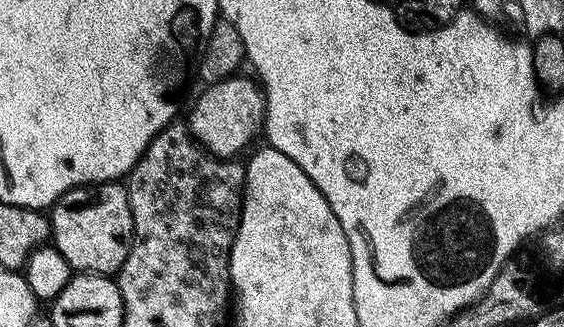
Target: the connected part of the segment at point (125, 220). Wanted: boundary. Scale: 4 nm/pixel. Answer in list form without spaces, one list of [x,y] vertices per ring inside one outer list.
[[[118,181],[111,182],[109,212],[99,222],[101,210],[101,196],[93,196],[89,202],[76,210],[71,210],[67,200],[58,201],[53,207],[53,213],[59,217],[53,222],[53,245],[61,252],[61,256],[65,256],[72,271],[115,276],[125,264],[131,240],[131,200],[126,189]]]

